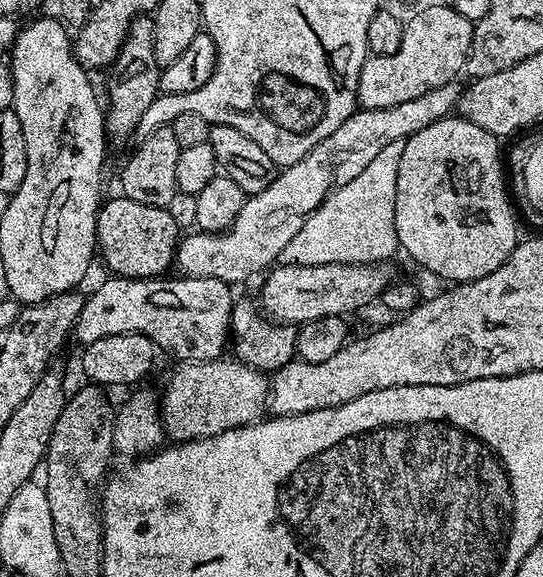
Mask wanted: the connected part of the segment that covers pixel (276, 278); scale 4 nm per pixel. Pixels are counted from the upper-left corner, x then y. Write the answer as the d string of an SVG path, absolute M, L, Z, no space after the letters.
M390 263L382 264L326 264L325 266L297 266L296 264L279 264L266 273L267 281L263 284L261 308L272 320L281 324L302 326L317 318L330 316L346 317L347 312L355 312L366 306L370 300L378 301L383 292L396 279L397 273Z

